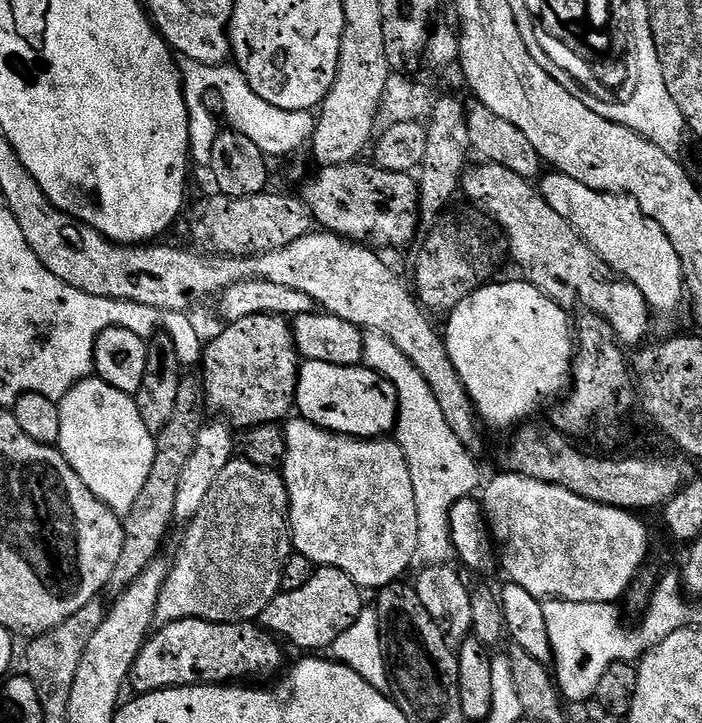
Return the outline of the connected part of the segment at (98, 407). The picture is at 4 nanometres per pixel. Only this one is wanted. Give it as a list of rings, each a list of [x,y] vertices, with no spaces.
[[[99,378],[79,380],[74,387],[58,401],[62,418],[62,434],[58,441],[61,454],[70,462],[70,466],[92,494],[103,501],[110,510],[123,518],[130,514],[134,502],[138,502],[138,494],[142,494],[142,486],[146,486],[146,478],[150,478],[150,466],[154,466],[156,453],[156,436],[146,430],[146,422],[142,422],[142,414],[138,414],[135,399],[129,393],[110,386]]]

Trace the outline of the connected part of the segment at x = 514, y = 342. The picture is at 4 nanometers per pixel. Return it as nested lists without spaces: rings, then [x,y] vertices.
[[[517,278],[505,284],[488,282],[471,292],[465,300],[453,308],[448,320],[448,332],[443,333],[444,345],[448,348],[450,362],[458,370],[458,378],[466,386],[476,415],[492,428],[515,429],[532,416],[551,396],[556,396],[569,387],[574,357],[574,324],[568,321],[569,313],[538,290],[527,280]]]

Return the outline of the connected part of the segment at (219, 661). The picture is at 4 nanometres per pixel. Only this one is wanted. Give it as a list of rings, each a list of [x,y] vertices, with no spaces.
[[[179,620],[173,624],[166,624],[157,627],[155,631],[148,637],[148,641],[144,643],[144,648],[138,654],[138,658],[132,667],[132,675],[130,677],[131,687],[136,687],[137,693],[160,692],[163,688],[187,688],[193,684],[218,684],[221,682],[244,682],[247,676],[268,676],[271,672],[276,672],[280,668],[280,663],[284,660],[284,652],[280,649],[281,641],[277,639],[273,633],[265,630],[259,623],[249,622],[247,624],[215,624],[214,622],[206,622],[205,620]]]

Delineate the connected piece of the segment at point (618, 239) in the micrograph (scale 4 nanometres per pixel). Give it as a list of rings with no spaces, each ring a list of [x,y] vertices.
[[[552,170],[549,173],[549,176],[539,177],[541,194],[600,255],[606,266],[610,266],[623,280],[638,286],[649,307],[655,311],[657,308],[660,312],[672,312],[683,300],[685,303],[684,267],[678,250],[674,250],[674,242],[666,238],[666,230],[644,213],[635,198],[627,194],[599,192],[564,172]]]

